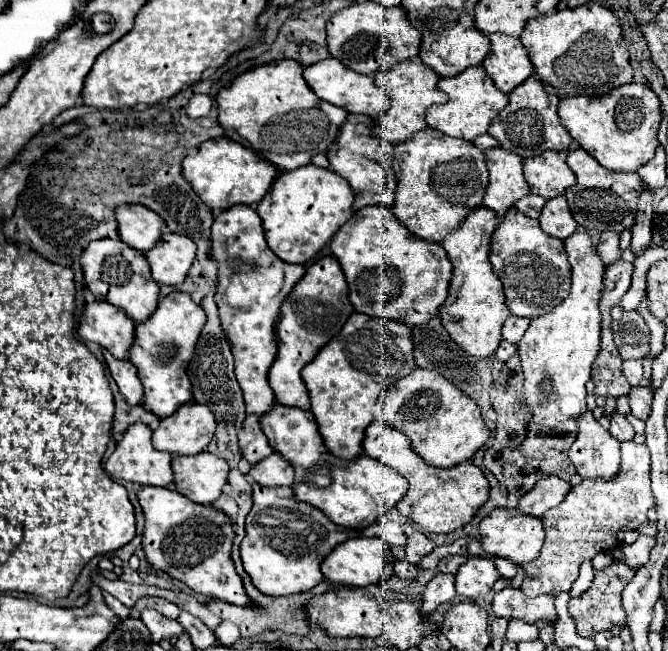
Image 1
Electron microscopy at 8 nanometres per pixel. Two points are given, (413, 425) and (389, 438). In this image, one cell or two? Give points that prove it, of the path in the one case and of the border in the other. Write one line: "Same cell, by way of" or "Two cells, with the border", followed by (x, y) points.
Two cells, with the border (384, 423), (401, 431), (410, 440), (412, 449), (432, 467), (449, 469), (464, 461), (471, 460)

